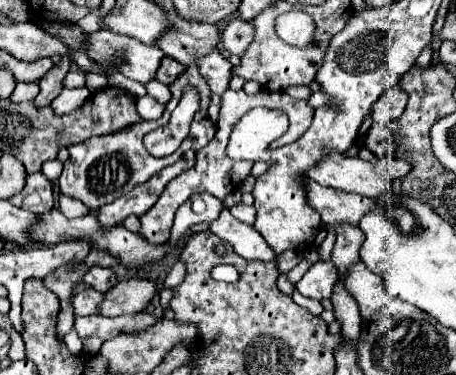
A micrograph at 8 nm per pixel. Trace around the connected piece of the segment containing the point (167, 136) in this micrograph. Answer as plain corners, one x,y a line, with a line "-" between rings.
187,89
179,105
171,113
169,123
147,133
143,138
147,151
157,158
172,154
189,134
189,125
193,121
197,107
199,107
199,97
195,89

